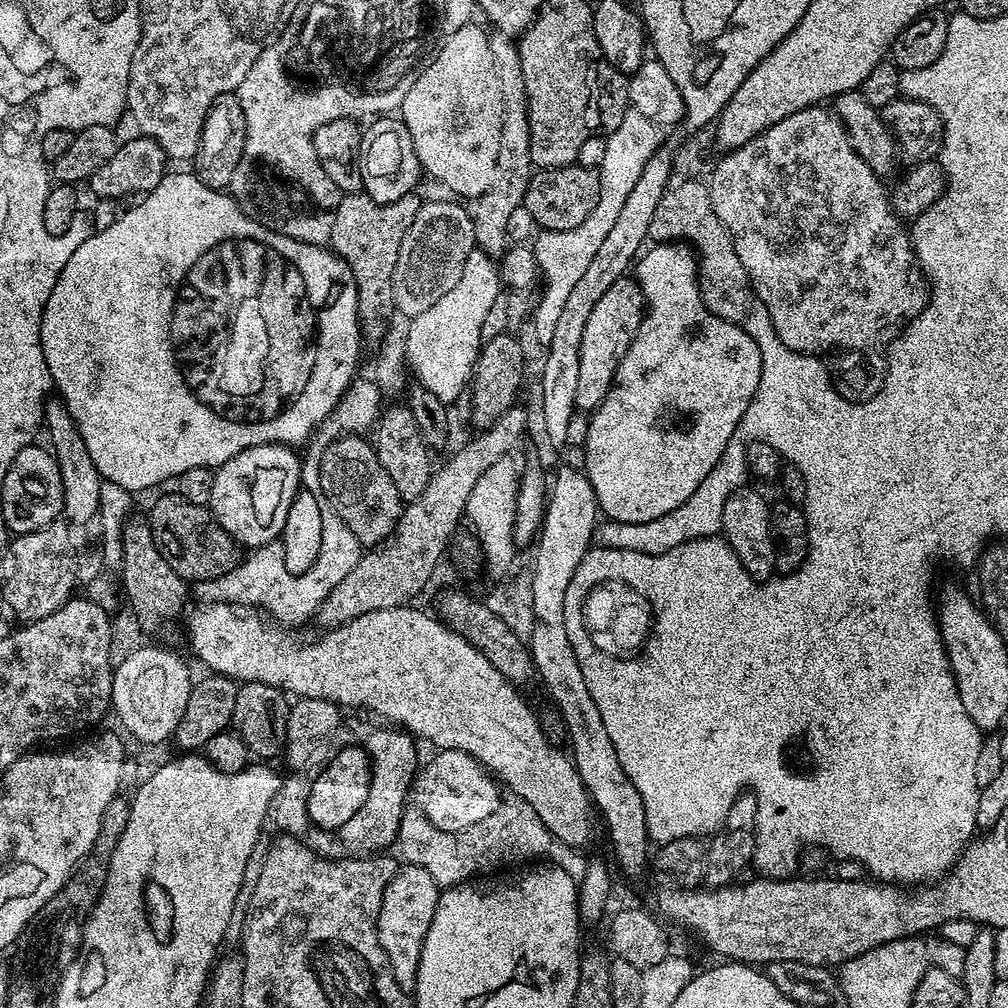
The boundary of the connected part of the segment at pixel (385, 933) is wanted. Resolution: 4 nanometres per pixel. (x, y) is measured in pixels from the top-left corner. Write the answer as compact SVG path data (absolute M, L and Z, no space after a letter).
M408 864L396 871L394 878L390 878L390 886L386 886L382 894L382 910L378 910L378 942L382 950L386 950L394 982L398 982L403 992L415 993L422 946L426 942L430 922L434 922L434 910L438 910L441 891L426 870Z

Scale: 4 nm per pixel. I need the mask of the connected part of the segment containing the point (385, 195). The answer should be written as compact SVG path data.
M382 116L369 124L371 125L365 127L360 140L360 173L363 176L363 191L379 204L396 202L416 190L418 180L424 174L421 162L417 158L417 151L414 150L413 139L410 138L409 131L406 130L402 120L392 116Z

